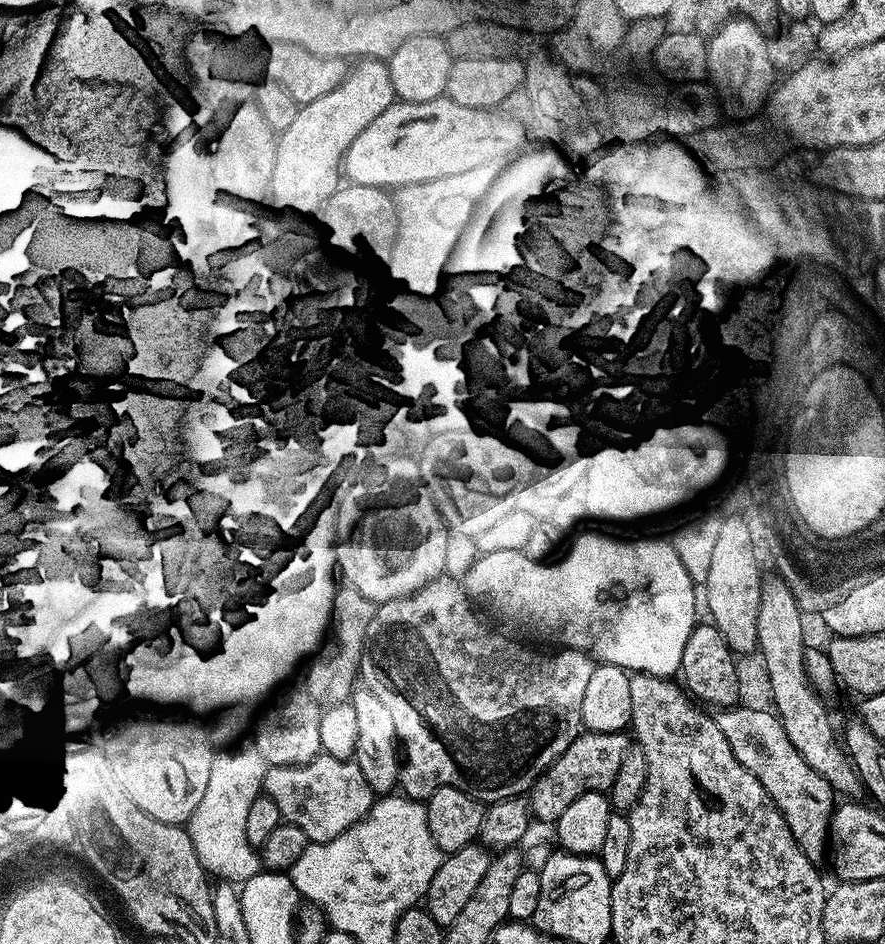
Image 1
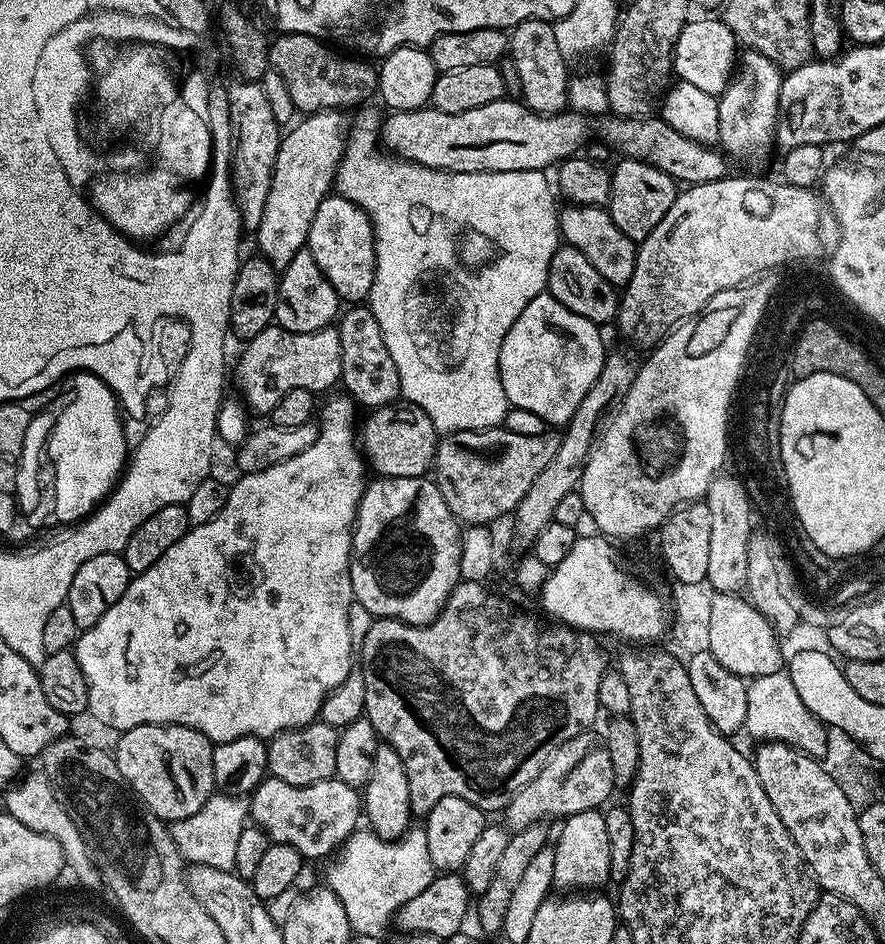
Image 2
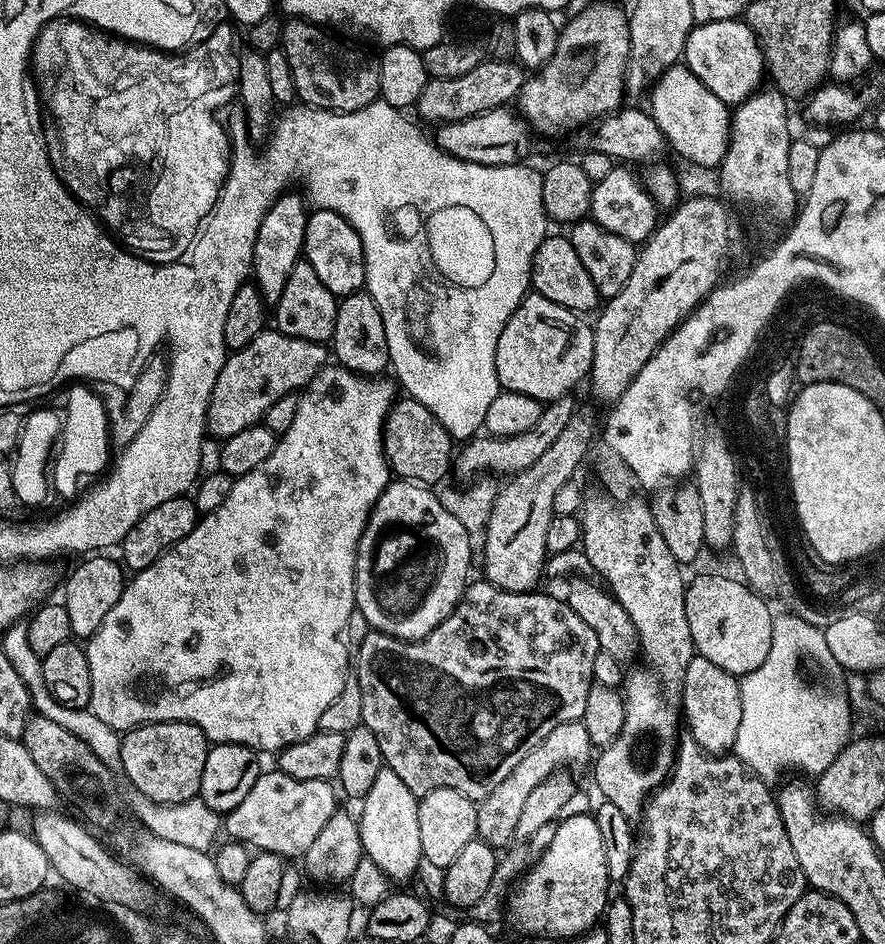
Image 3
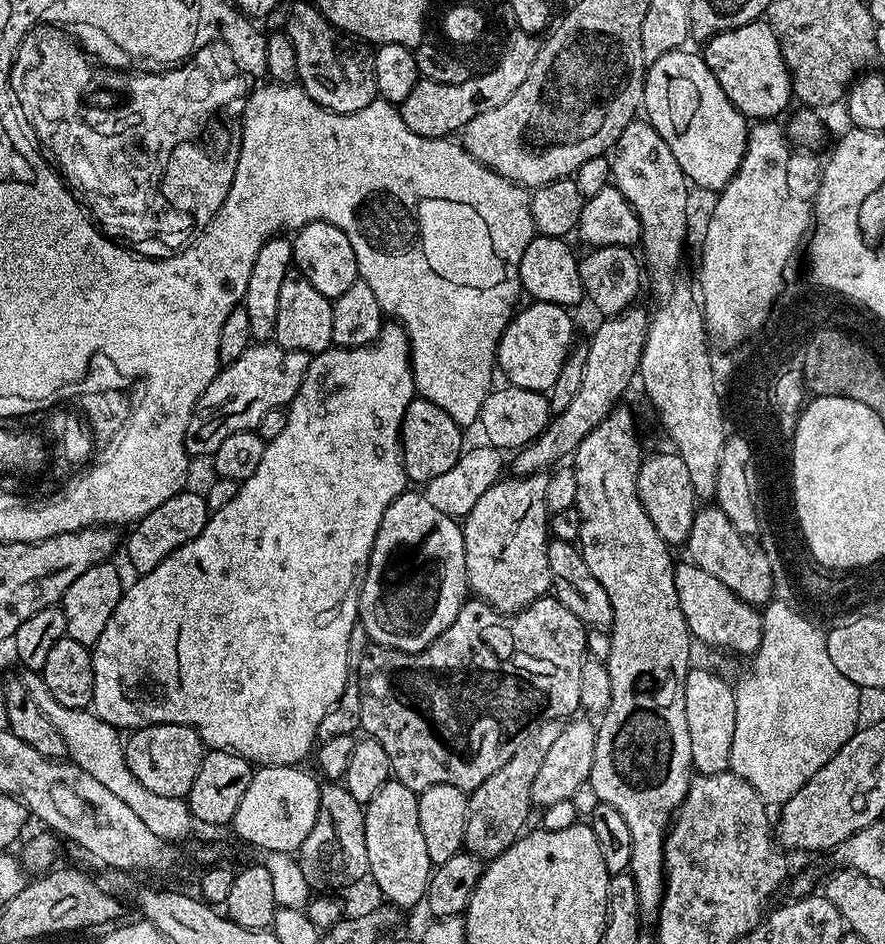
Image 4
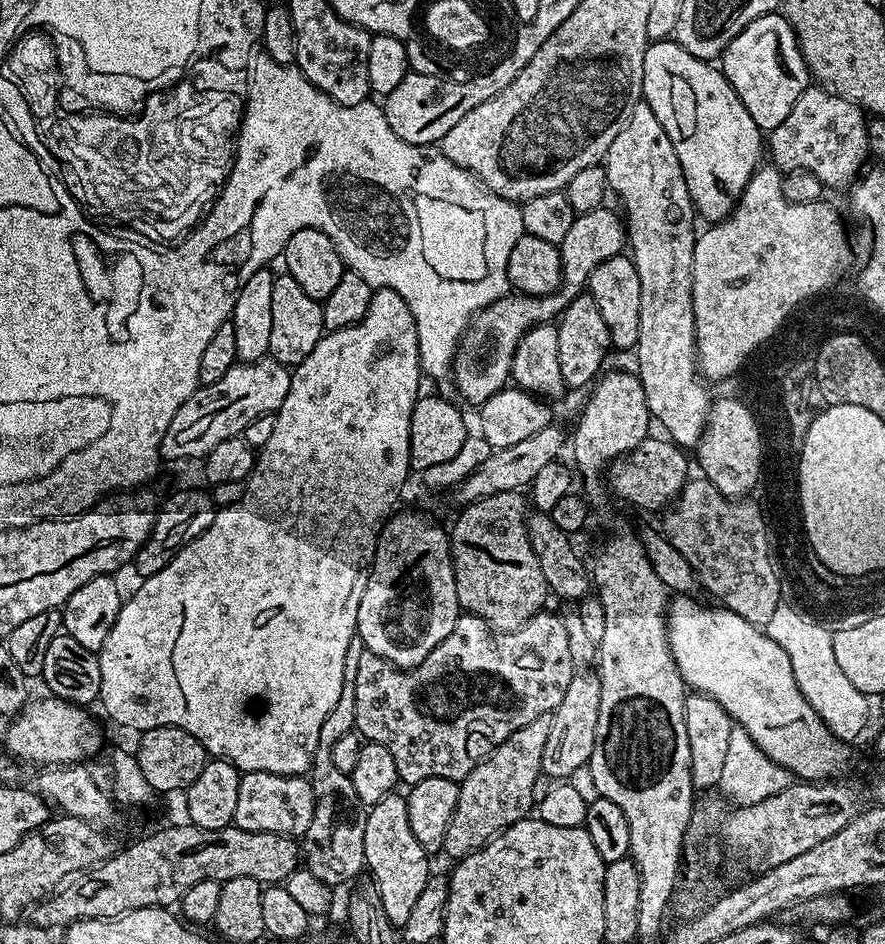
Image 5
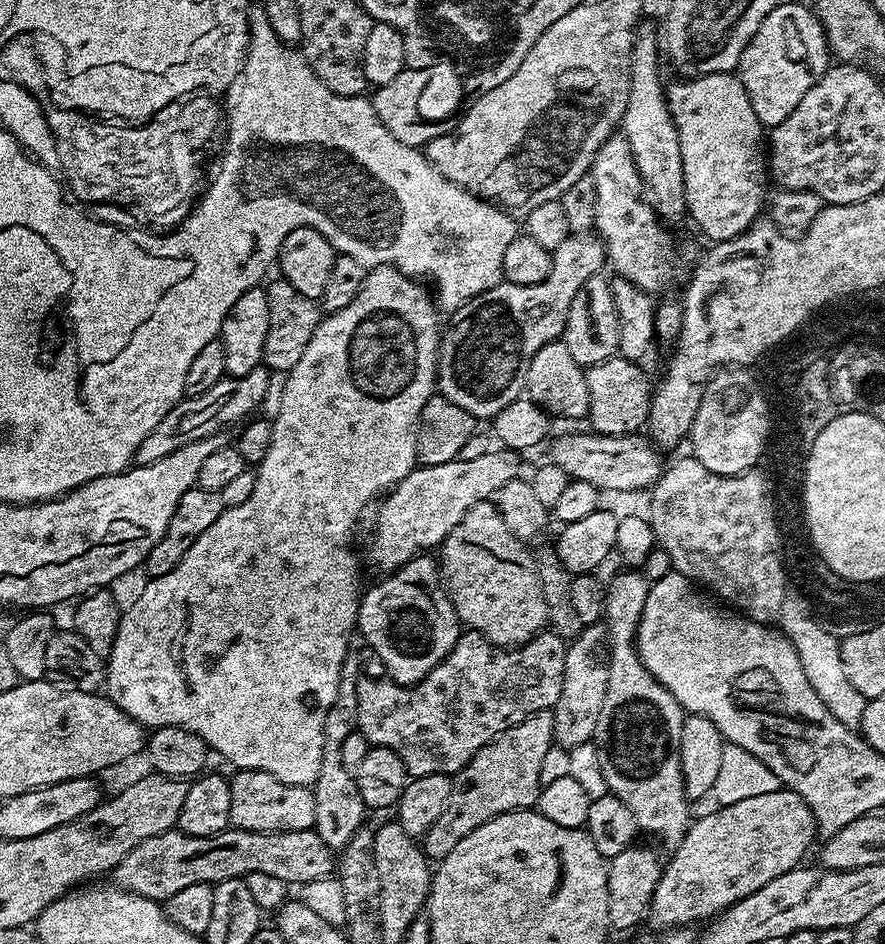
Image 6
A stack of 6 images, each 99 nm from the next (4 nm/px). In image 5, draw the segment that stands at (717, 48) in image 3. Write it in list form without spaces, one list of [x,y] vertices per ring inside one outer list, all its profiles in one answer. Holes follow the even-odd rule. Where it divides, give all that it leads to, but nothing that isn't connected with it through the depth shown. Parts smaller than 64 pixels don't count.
[[[779,11],[754,18],[746,30],[728,43],[724,55],[719,57],[718,67],[764,134],[782,126],[786,114],[794,110],[794,102],[810,87],[810,73],[800,44],[790,22]]]

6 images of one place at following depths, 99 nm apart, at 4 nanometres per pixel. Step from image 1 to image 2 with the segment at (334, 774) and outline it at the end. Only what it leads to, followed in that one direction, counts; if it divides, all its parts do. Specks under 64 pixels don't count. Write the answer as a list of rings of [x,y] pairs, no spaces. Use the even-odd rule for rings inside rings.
[[[274,775],[260,781],[250,793],[251,823],[261,828],[273,844],[294,846],[301,857],[335,853],[344,841],[357,831],[362,820],[362,796],[359,791],[338,779],[314,782],[310,786],[290,786]]]

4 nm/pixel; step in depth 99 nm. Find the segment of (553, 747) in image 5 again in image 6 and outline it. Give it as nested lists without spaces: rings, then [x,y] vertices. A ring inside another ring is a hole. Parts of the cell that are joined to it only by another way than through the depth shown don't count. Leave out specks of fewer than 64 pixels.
[[[603,623],[585,625],[567,647],[562,692],[552,709],[555,738],[561,748],[571,750],[591,741],[597,728],[599,711],[609,686],[607,627]]]

